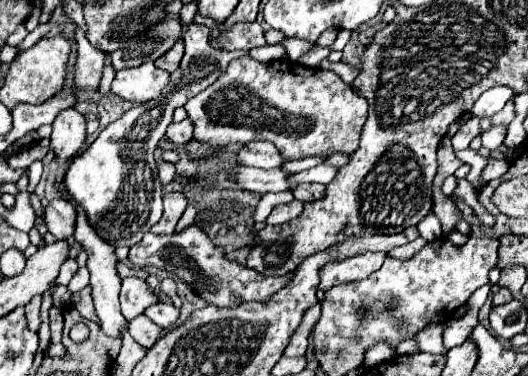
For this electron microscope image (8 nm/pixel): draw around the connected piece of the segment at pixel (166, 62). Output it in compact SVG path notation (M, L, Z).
M179 40L167 54L163 54L159 60L155 60L155 66L157 68L163 68L163 70L167 70L169 74L171 72L175 72L177 68L179 68L179 62L181 62L181 58L183 58L183 42Z

